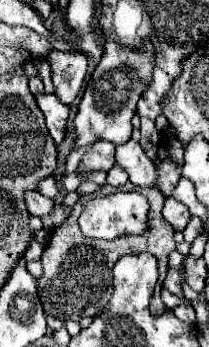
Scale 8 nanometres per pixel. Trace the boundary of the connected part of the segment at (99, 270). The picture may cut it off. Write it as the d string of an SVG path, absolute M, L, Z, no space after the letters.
M139 187L137 189L149 199L149 225L145 233L141 235L123 235L113 241L99 241L85 237L79 228L78 219L85 203L92 195L82 196L72 208L71 215L63 221L63 225L55 227L51 231L51 237L47 241L47 247L41 255L43 265L43 277L39 279L39 299L43 303L43 309L51 317L59 317L63 321L79 321L83 317L97 317L105 309L105 305L111 299L111 269L119 261L119 257L127 253L151 253L157 257L159 263L159 281L157 287L161 289L165 273L167 273L167 257L175 249L173 241L173 227L163 219L161 207L165 197L157 187Z

